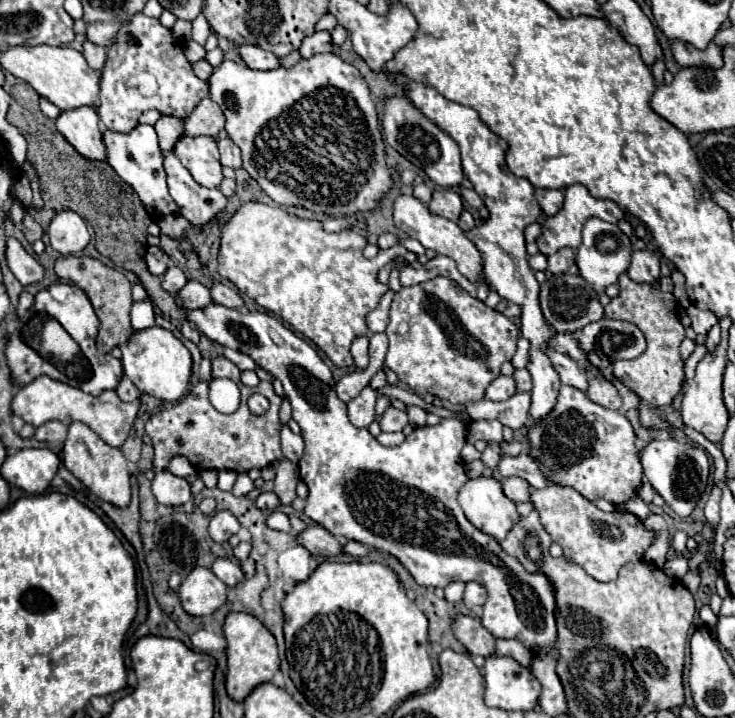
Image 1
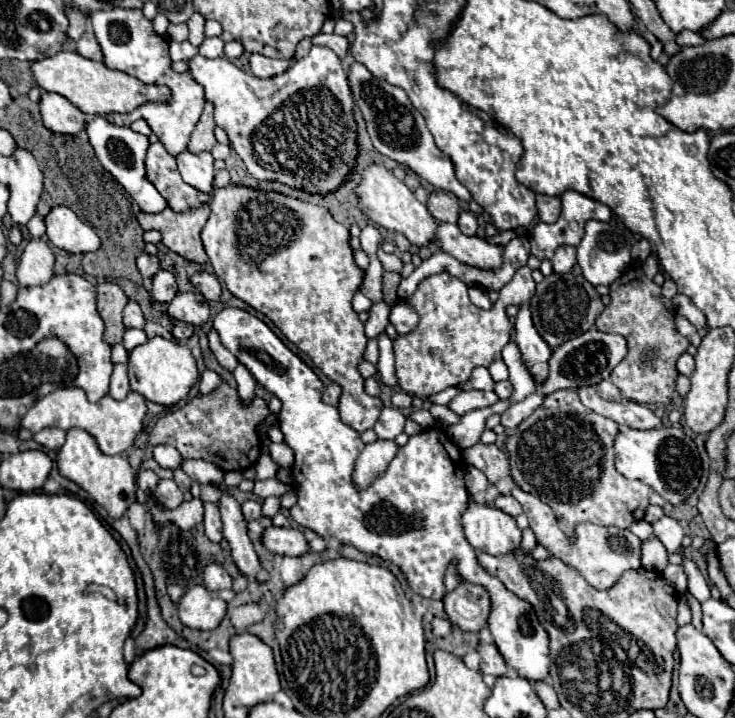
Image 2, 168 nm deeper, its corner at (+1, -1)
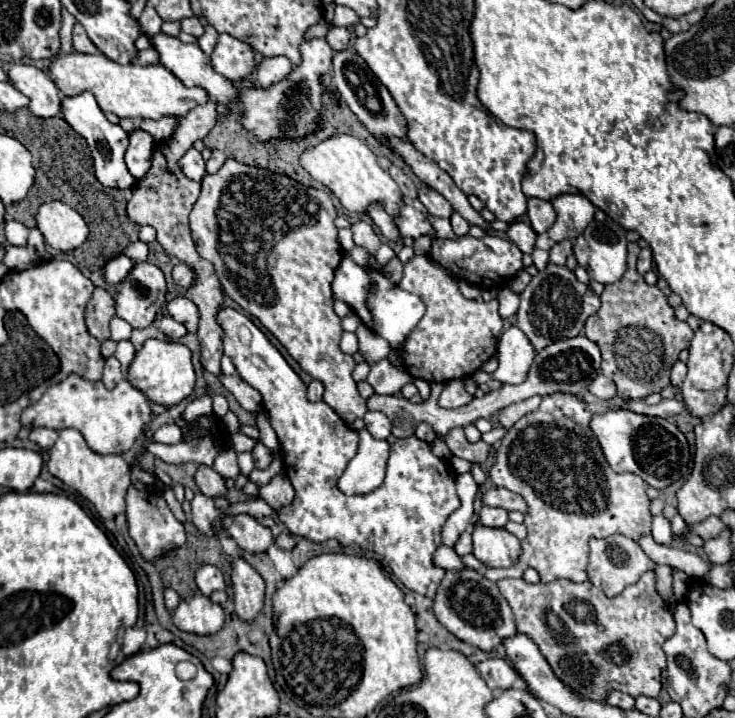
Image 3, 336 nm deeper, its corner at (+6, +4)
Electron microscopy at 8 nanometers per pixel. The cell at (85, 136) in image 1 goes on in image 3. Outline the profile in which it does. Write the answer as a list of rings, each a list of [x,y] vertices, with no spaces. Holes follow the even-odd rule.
[[[10,63],[6,73],[10,83],[30,99],[30,111],[36,117],[54,117],[60,113],[62,95],[48,73],[24,63]]]

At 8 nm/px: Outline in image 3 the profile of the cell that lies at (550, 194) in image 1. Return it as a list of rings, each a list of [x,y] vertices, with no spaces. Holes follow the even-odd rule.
[[[528,199],[528,217],[530,217],[530,225],[536,233],[544,233],[556,221],[552,203],[542,201],[542,199]]]

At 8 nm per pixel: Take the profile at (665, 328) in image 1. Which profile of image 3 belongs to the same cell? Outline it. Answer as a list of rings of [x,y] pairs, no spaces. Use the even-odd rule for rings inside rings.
[[[638,243],[628,245],[628,269],[624,277],[612,285],[606,285],[600,299],[602,305],[596,315],[586,321],[584,335],[598,343],[602,353],[602,375],[610,377],[618,387],[618,397],[624,401],[644,399],[646,395],[660,393],[670,385],[670,369],[678,361],[682,349],[688,349],[694,331],[686,321],[676,319],[674,309],[656,285],[648,285],[636,271],[636,257],[640,253]]]

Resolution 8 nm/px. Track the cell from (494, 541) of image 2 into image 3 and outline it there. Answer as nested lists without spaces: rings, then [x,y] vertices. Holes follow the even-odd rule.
[[[476,523],[472,541],[474,557],[484,567],[510,567],[522,555],[520,541],[506,529],[492,529]]]

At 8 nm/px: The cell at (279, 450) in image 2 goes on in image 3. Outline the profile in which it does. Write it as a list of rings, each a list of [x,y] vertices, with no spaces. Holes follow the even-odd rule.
[[[258,441],[258,445],[254,447],[252,455],[254,455],[256,469],[266,469],[266,467],[272,463],[272,451],[270,451],[270,449],[266,449],[260,441]]]

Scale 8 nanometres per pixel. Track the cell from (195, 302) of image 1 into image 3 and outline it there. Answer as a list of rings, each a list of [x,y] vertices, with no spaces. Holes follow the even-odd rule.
[[[176,297],[174,301],[168,303],[168,313],[170,313],[178,323],[182,323],[182,325],[188,329],[188,333],[196,333],[200,315],[198,315],[198,307],[196,307],[190,299],[186,299],[186,297]]]

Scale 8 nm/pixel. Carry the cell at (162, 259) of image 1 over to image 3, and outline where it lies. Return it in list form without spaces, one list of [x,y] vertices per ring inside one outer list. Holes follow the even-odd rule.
[[[114,257],[114,261],[106,263],[106,269],[102,269],[104,273],[104,281],[108,285],[118,285],[126,279],[126,275],[130,273],[130,269],[134,267],[134,261],[130,261],[128,257]]]

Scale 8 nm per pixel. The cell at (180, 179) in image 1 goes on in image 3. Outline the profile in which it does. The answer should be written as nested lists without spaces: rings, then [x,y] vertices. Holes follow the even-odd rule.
[[[134,129],[128,133],[128,149],[126,149],[126,167],[134,179],[142,179],[146,171],[150,169],[150,159],[152,159],[152,147],[154,139],[150,133],[142,129]]]

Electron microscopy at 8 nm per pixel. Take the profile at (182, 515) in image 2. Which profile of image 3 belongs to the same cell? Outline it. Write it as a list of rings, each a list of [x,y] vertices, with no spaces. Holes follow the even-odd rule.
[[[134,485],[128,489],[126,519],[128,519],[128,533],[146,561],[156,561],[158,557],[162,557],[162,553],[166,553],[166,549],[178,549],[186,541],[184,525],[174,517],[164,497],[158,493],[150,493],[148,489],[136,489]]]

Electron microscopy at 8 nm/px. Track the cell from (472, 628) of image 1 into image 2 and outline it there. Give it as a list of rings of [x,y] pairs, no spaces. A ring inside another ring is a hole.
[[[479,642],[477,652],[479,652],[481,658],[483,658],[483,662],[481,662],[481,666],[479,666],[481,672],[493,674],[493,676],[503,676],[503,674],[507,674],[507,664],[505,664],[505,660],[503,660],[503,656],[499,654],[499,650],[497,650],[495,644]]]

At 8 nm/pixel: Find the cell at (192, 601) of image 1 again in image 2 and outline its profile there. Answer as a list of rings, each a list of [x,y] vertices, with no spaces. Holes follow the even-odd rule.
[[[203,584],[189,588],[179,600],[179,618],[185,626],[197,630],[211,630],[219,626],[227,612],[227,604],[219,592],[207,590]]]

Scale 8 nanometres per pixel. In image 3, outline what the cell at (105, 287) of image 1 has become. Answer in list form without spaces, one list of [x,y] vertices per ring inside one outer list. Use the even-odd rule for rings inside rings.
[[[94,289],[92,299],[86,305],[86,329],[92,337],[96,337],[100,343],[110,339],[110,319],[114,317],[114,299],[106,289]]]

